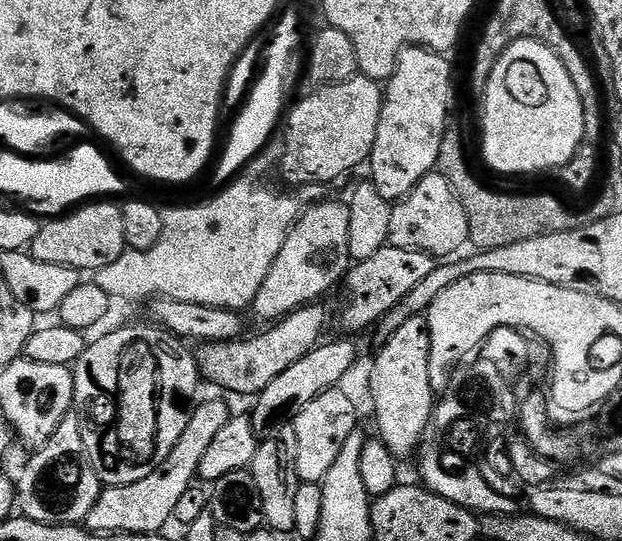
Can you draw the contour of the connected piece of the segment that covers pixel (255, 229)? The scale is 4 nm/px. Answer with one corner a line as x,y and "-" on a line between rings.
243,184
210,207
181,211
165,208
161,241
148,251
124,251
113,265
94,272
93,281
115,301
158,297
242,312
257,297
261,281
269,277
285,237
300,217
300,200
291,195
282,195
279,189
267,194

